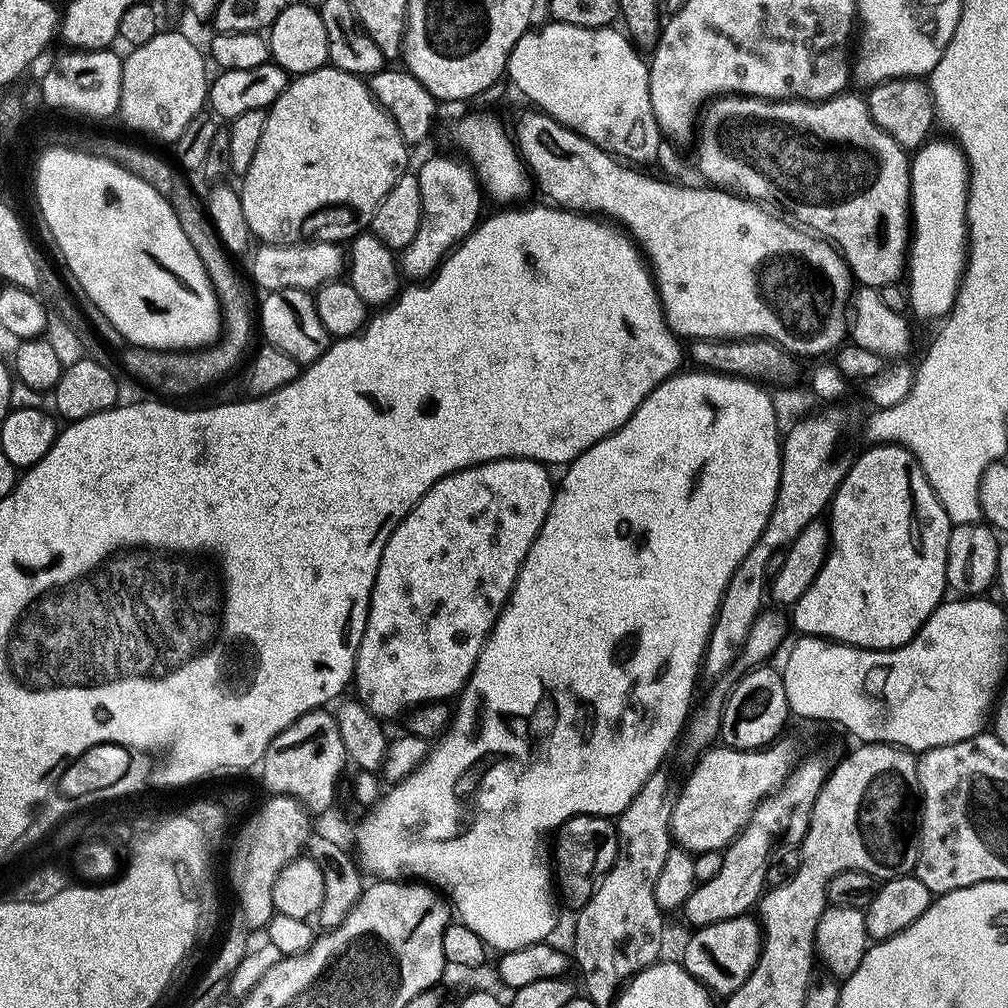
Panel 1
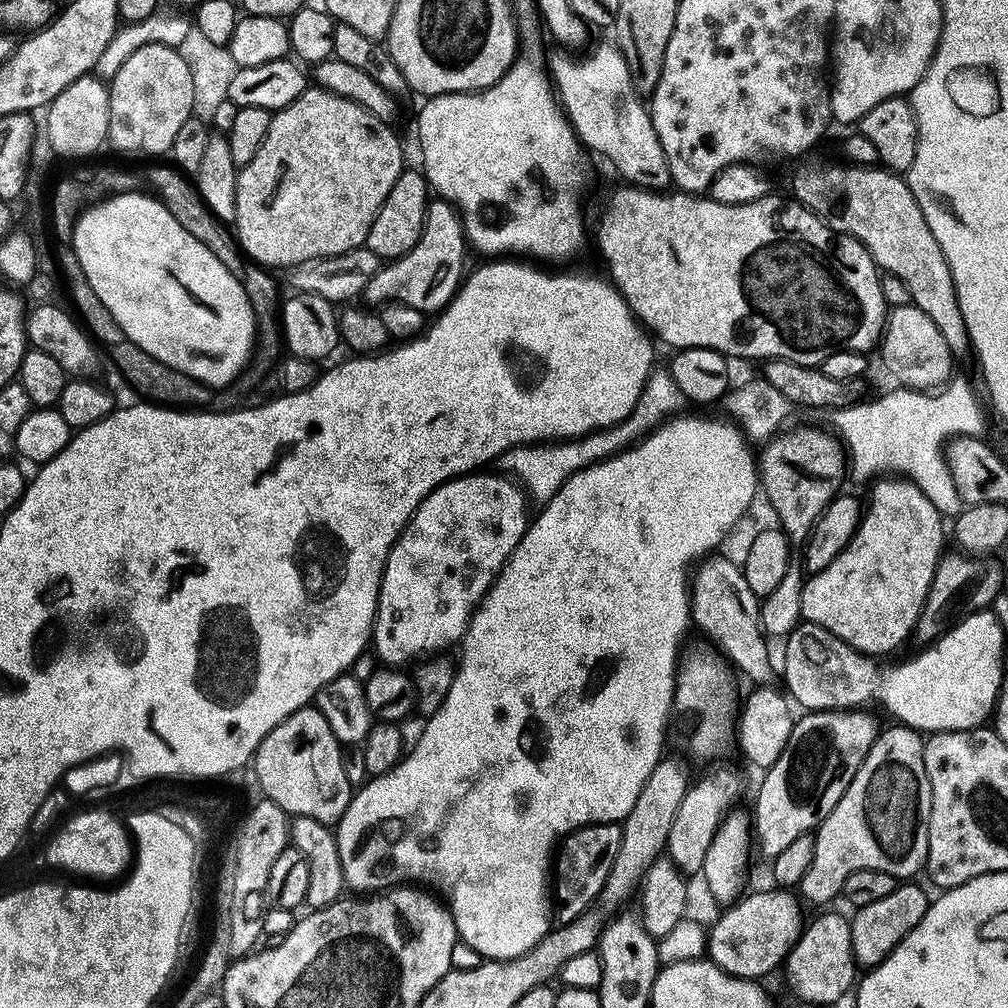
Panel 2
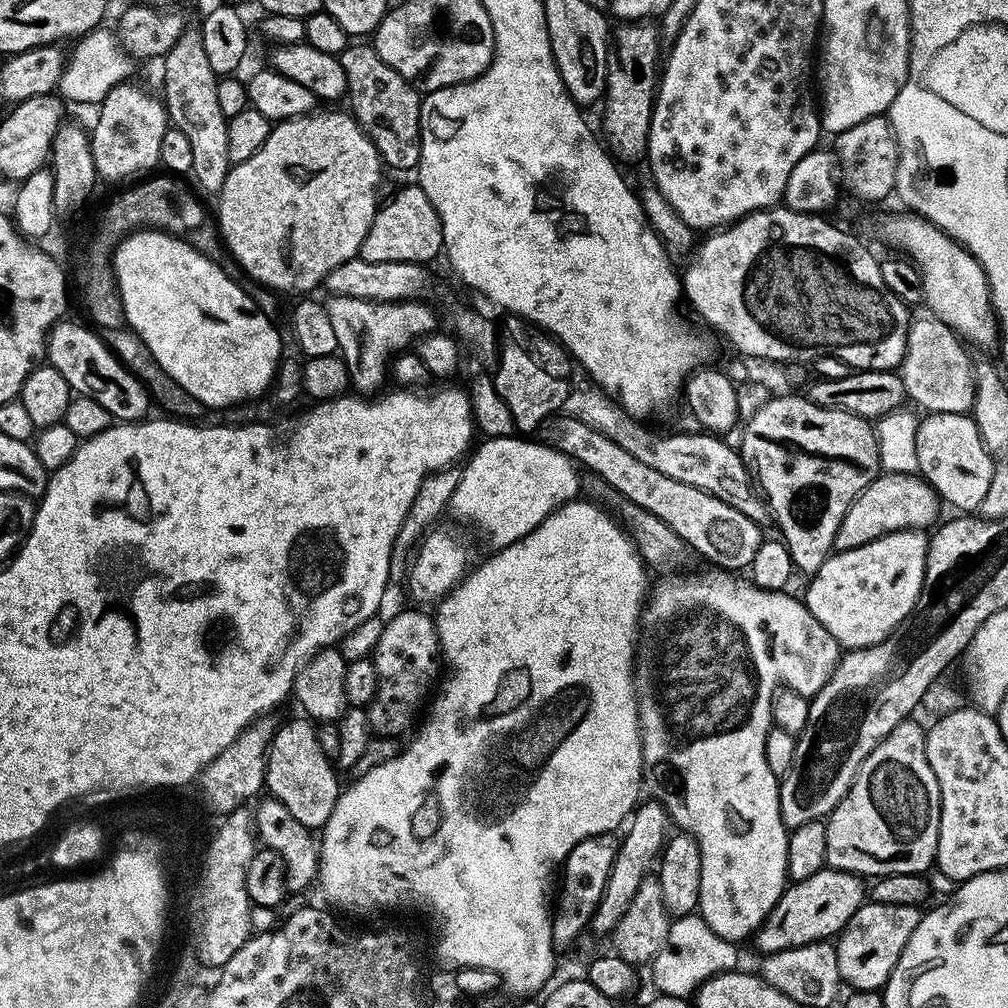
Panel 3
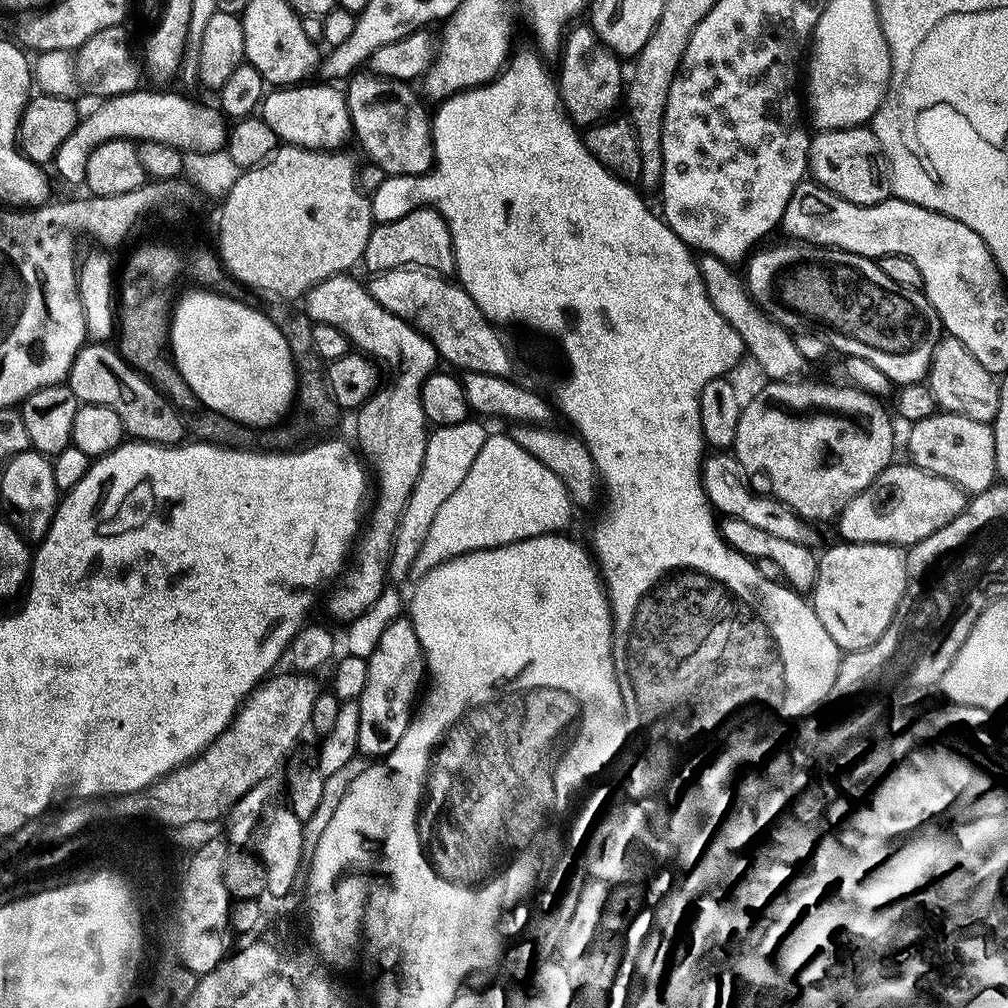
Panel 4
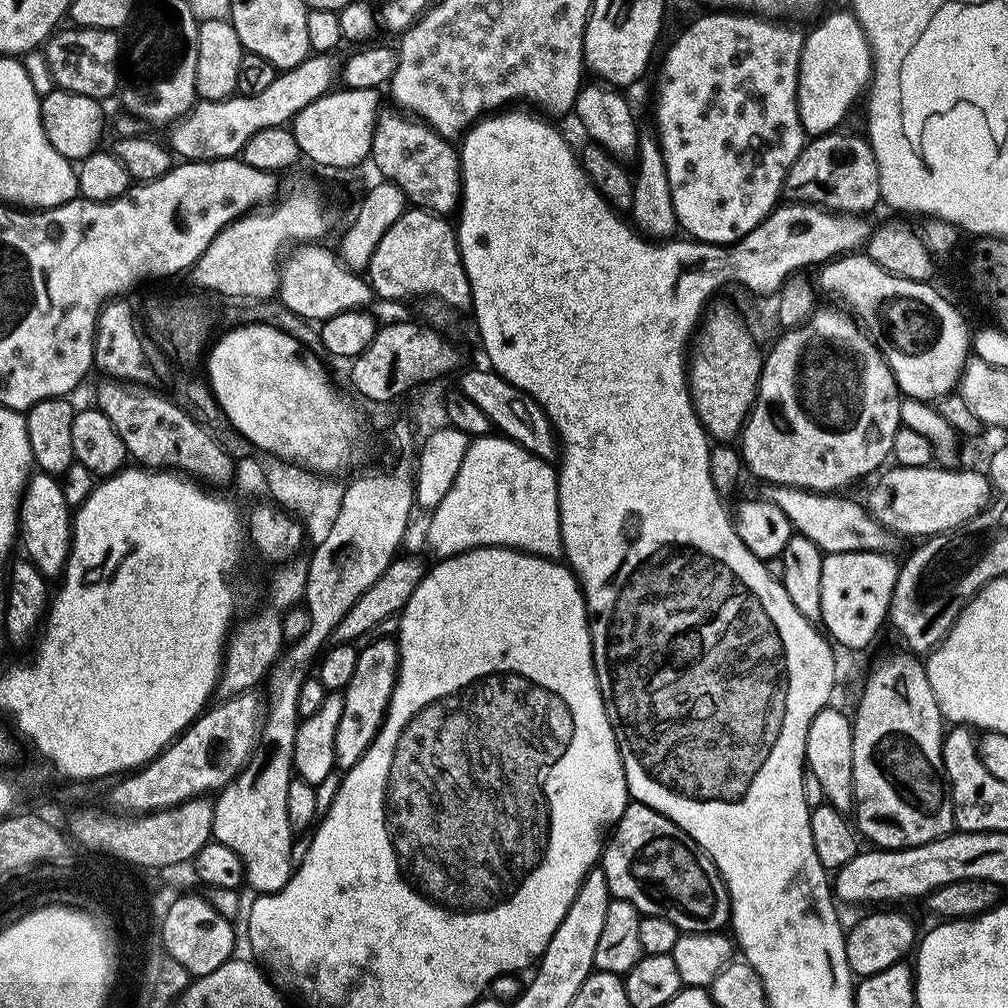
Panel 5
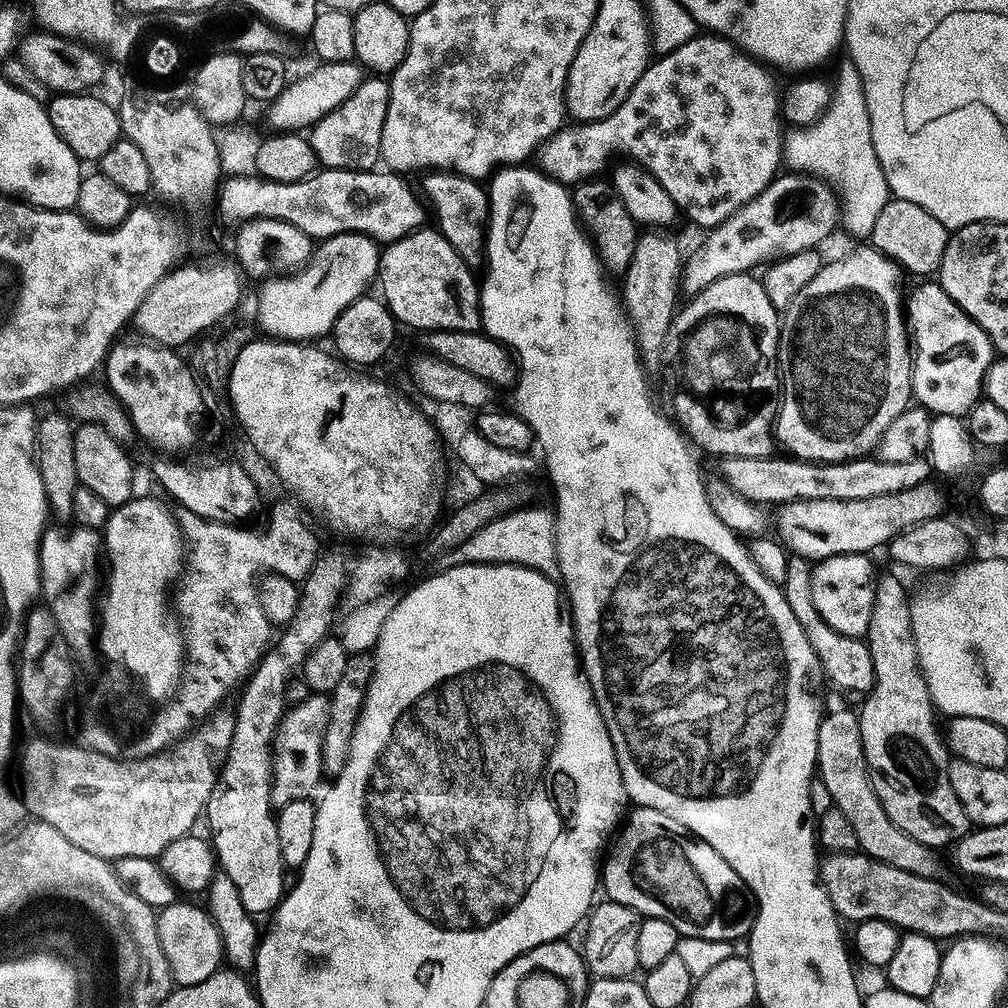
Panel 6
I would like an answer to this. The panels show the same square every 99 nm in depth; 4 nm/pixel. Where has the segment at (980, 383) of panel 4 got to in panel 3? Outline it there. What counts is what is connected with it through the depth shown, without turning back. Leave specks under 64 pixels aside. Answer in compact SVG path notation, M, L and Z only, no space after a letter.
M927 315L920 316L917 320L915 317L911 321L908 349L904 355L904 362L898 369L907 399L911 403L913 400L917 409L925 408L925 413L928 414L962 416L971 413L976 407L976 383L972 381L973 361L968 361L968 356L964 353L965 345L949 324L935 315Z

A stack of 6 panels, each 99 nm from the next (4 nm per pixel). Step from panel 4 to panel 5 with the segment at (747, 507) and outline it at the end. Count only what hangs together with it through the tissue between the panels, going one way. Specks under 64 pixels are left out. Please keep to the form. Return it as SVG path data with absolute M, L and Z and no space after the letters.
M768 486L763 490L765 492L762 492L762 499L768 504L778 506L778 510L786 514L799 535L810 538L814 546L818 546L829 556L855 552L896 554L902 544L901 537L881 526L861 501L859 504L856 500L847 500L844 494L805 492L800 486Z

